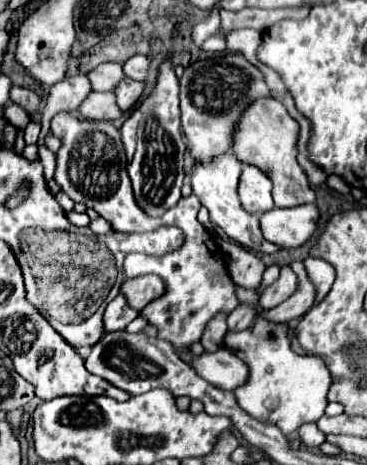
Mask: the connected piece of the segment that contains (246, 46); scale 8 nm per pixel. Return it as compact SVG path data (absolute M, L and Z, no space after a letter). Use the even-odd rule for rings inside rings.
M237 29L235 33L229 33L227 51L229 53L241 53L247 61L257 61L255 49L261 43L261 31L255 29Z

